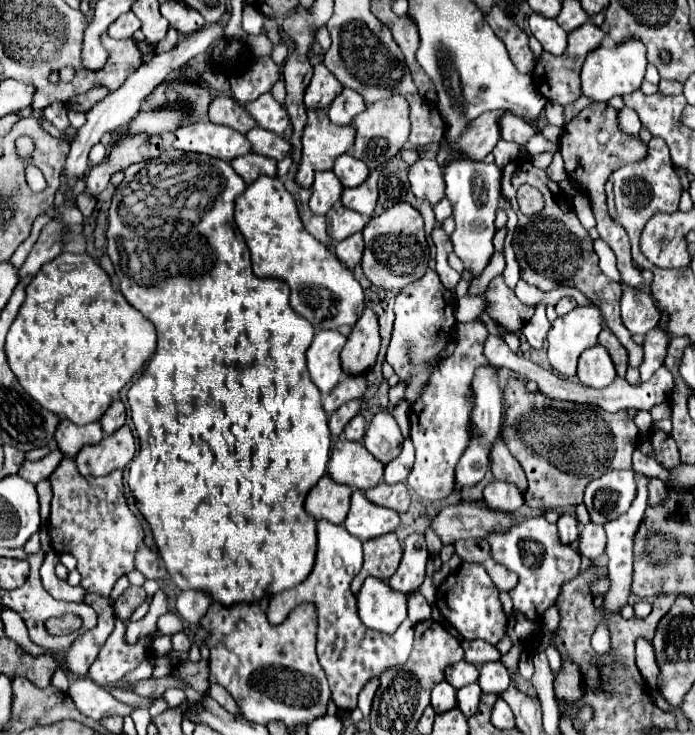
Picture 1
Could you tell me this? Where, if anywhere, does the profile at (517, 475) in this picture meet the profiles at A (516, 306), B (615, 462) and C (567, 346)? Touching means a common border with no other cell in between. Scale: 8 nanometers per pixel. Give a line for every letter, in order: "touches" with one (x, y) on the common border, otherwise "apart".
A: apart
B: touches (517, 461)
C: apart

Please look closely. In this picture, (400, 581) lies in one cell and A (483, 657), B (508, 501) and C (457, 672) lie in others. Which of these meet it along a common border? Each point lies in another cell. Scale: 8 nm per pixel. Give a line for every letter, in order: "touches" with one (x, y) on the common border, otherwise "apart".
A: apart
B: apart
C: apart

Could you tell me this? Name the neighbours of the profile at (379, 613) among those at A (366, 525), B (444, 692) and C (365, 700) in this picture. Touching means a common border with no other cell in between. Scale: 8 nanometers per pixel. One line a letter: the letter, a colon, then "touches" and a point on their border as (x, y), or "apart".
A: apart
B: apart
C: apart

